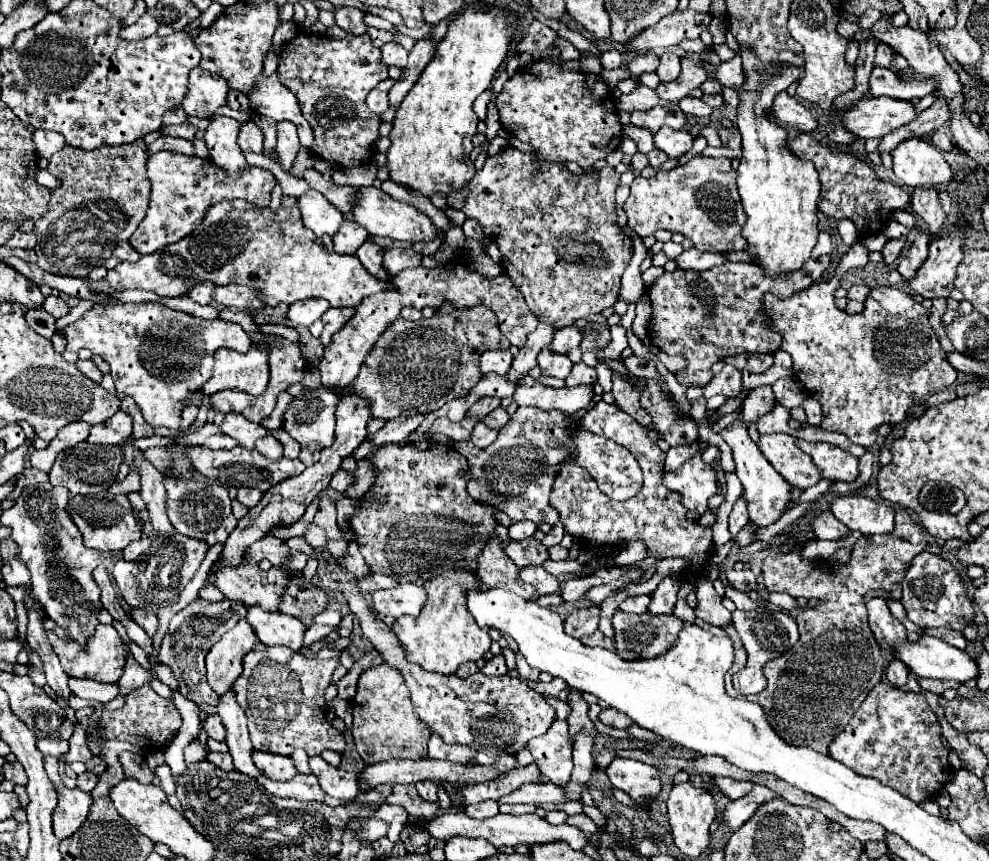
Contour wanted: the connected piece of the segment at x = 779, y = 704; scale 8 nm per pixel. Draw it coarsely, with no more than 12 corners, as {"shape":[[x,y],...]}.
{"shape":[[905,509],[841,569],[771,549],[765,589],[817,597],[767,661],[785,741],[827,755],[881,681],[863,595],[899,599],[927,541]]}

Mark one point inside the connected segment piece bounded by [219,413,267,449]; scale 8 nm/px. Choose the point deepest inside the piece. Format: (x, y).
(245, 432)

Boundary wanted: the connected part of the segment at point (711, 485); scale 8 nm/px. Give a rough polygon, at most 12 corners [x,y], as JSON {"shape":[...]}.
{"shape":[[697,451],[663,485],[699,515],[709,511],[717,479]]}

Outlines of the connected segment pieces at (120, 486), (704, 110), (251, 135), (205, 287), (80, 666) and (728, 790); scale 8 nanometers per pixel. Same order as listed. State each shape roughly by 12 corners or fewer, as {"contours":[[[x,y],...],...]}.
{"contours":[[[135,469],[123,481],[109,487],[111,493],[129,495],[139,491],[139,473]],[[685,97],[679,107],[687,115],[709,117],[711,107],[701,99]],[[253,121],[241,123],[241,151],[261,153],[263,133]],[[201,281],[187,291],[187,297],[199,305],[211,303],[215,285]],[[113,625],[87,649],[49,631],[65,673],[117,683],[129,651]],[[715,777],[715,783],[731,801],[747,795],[751,781]]]}

